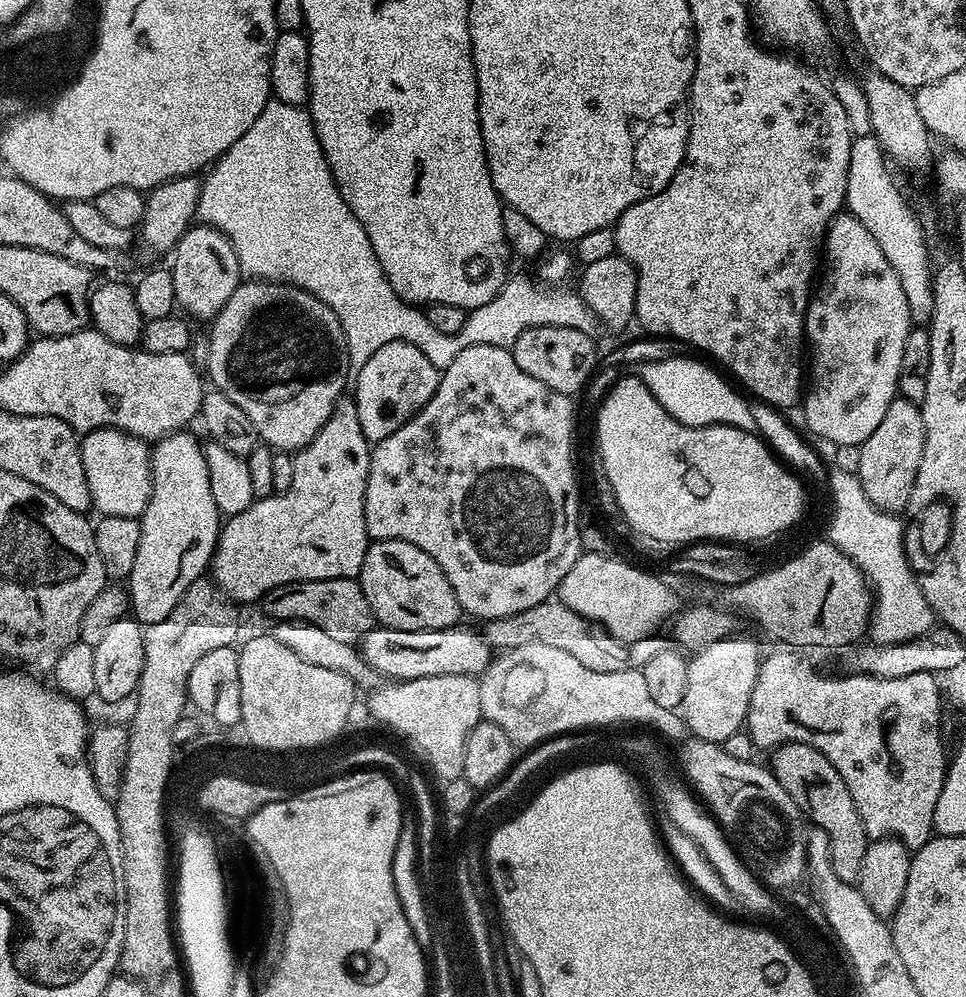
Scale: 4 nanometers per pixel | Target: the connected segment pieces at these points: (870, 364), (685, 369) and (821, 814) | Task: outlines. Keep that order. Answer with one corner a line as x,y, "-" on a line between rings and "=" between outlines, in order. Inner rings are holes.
841,211
830,222
828,235
824,237
822,275
804,315
804,335
810,349
810,383
802,396
802,409
804,420
814,435
832,444
859,446
874,434
878,422
886,415
886,406
897,399
902,346
906,346
906,334
913,327
914,317
906,302
906,293
902,291
902,282
898,282
894,266
886,262
882,246
878,246
874,234
870,234
851,212
=
673,354
664,360
643,360
635,365
634,375
662,402
662,410
678,422
695,428
705,428
708,424
728,424
744,432
756,432
752,404
744,401
718,373
711,363
703,359
691,360
688,356
-
708,363
708,364
703,364
-
712,368
713,369
712,369
=
781,744
771,756
770,769
783,789
794,798
801,813
812,819
811,823
815,827
826,830
834,874
849,882
859,881
862,858
870,841
862,818
854,806
854,798
850,798
850,790
846,782
842,782
842,774
838,774
832,763
809,744

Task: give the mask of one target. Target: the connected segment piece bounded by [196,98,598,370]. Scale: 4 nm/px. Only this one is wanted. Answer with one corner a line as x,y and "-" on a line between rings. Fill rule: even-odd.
275,98
269,99
267,106
262,110
262,114
258,114
258,118
254,118
254,126
250,126
250,130
246,130
246,134
242,134
242,138
238,138
238,142
234,142
234,146
230,146
230,150
226,150
220,155
219,160
207,169
206,175
208,177
203,177
200,185
196,220
201,224
210,225
211,228
218,230
222,234
226,234
230,246
234,246
234,254
238,254
238,266
245,277
253,280
271,280
278,284
293,284
296,288
306,290
310,294
317,296
322,302
326,302
326,306
330,306
330,310
334,310
334,314
338,314
338,322
342,322
342,330
348,343
348,362
353,369
358,370
362,366
366,366
366,362
370,362
370,354
375,354
378,350
382,350
382,346
386,346
386,342
398,342
399,340
410,342
410,346
418,346
418,350
422,350
422,354
426,354
426,358
430,358
430,362
434,362
436,368
443,370
450,366
450,362
454,362
454,358
458,358
458,354
462,354
462,350
466,350
470,346
498,346
499,348
511,349
513,342
518,338
518,334
522,334
527,328
566,326
574,330
582,330
591,337
597,335
598,321
596,315
589,310
584,300
581,299
579,291
572,290
572,292
567,292
567,287
545,286
535,279
533,279
534,281
527,280
524,276
516,275
505,280
504,289
493,300
486,302
486,306
478,306
471,309
467,313
464,325
456,334
444,334
439,330
434,330
430,326
429,319
422,314
421,309
417,305
408,304
401,300
398,294
394,294
394,286
390,286
390,282
374,254
374,246
370,246
370,238
366,238
366,230
362,226
362,222
358,222
358,218
354,218
354,210
350,210
350,206
346,206
346,202
334,182
332,171
326,162
326,154
322,150
320,139
314,130
312,114
308,111
307,107
290,106
289,104
283,104

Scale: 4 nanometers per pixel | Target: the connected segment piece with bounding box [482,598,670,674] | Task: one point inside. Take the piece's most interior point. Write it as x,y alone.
551,623

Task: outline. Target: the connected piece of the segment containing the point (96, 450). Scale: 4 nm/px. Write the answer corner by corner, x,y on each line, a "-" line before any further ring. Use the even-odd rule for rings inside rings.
99,428
80,440
82,470
86,470
86,486
90,486
92,508
100,516
141,517
150,502
152,458
145,441
117,428

